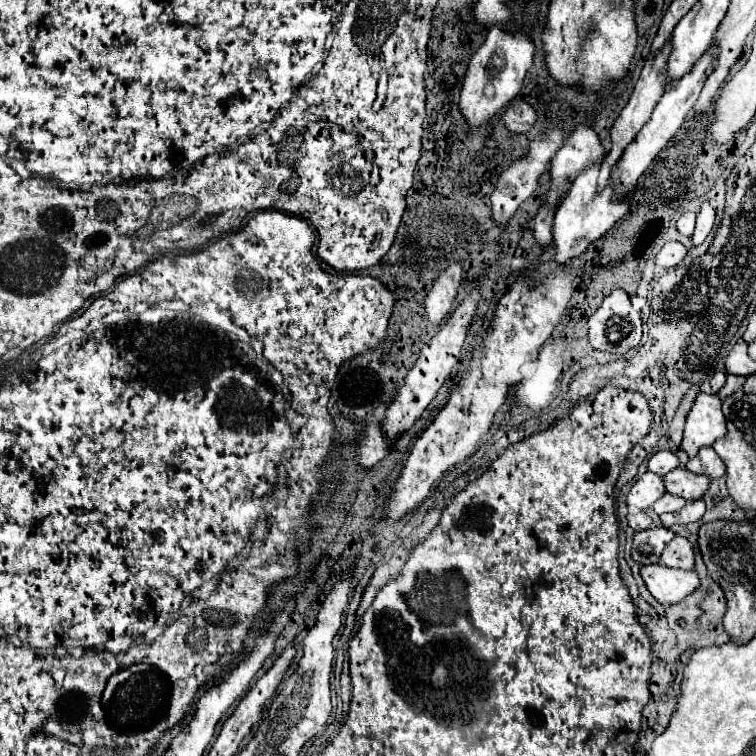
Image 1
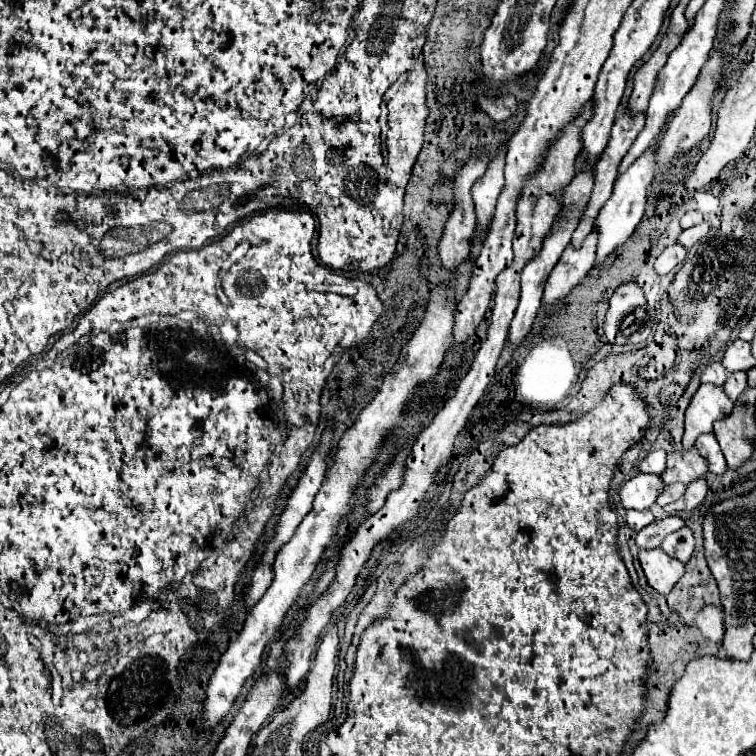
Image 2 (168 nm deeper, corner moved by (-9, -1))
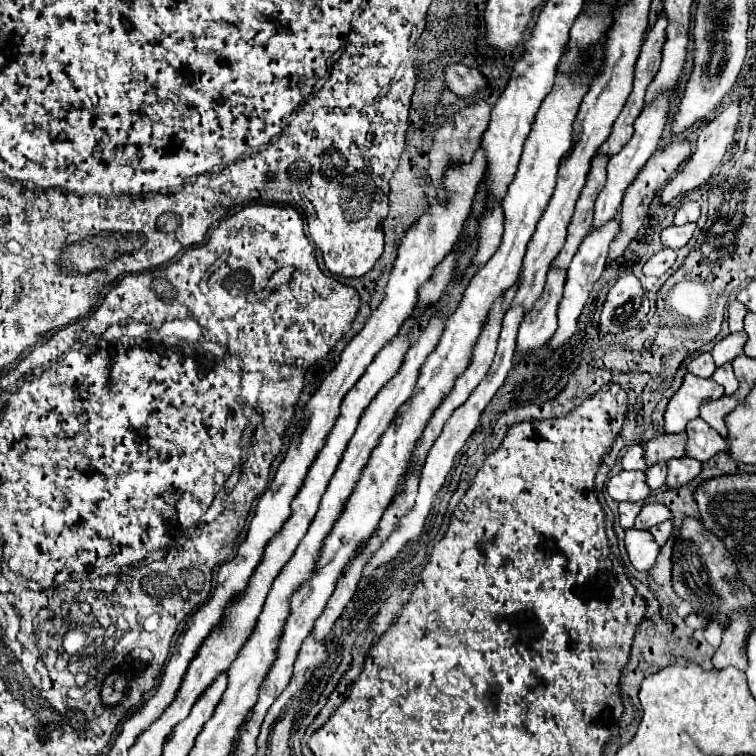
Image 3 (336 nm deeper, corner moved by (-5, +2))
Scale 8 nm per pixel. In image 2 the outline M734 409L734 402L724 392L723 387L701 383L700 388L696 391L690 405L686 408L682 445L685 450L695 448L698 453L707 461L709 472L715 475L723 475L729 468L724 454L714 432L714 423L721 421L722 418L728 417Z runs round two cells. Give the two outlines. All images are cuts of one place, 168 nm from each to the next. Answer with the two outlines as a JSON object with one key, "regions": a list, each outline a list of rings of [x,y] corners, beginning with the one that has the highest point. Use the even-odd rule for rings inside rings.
{"regions":[[[[701,383],[690,405],[686,408],[682,445],[685,450],[695,448],[700,435],[714,432],[714,423],[728,417],[734,409],[734,402],[723,387]]],[[[705,433],[695,441],[695,449],[707,461],[709,472],[723,475],[729,468],[718,440],[713,433]]]]}

